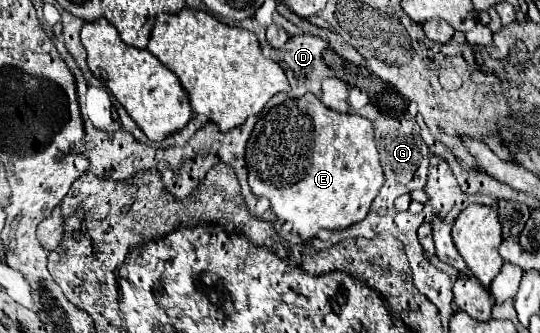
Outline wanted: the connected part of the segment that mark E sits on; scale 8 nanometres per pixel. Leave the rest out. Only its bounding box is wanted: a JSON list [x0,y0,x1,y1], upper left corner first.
[246,94,384,238]

